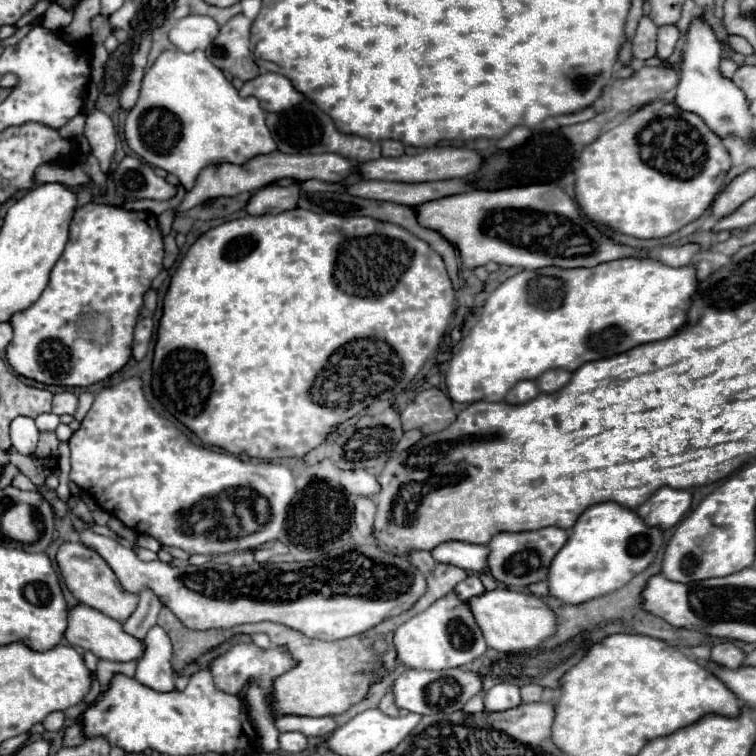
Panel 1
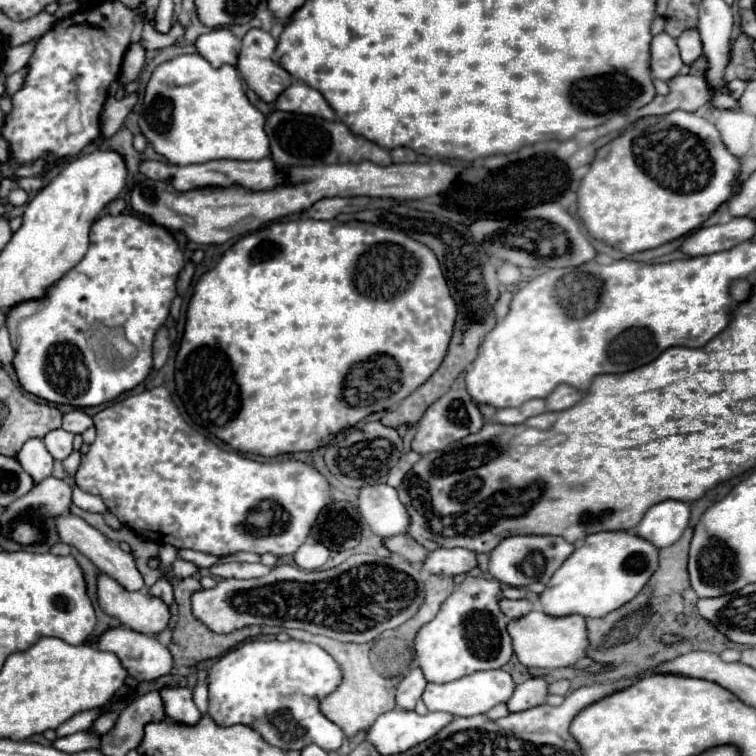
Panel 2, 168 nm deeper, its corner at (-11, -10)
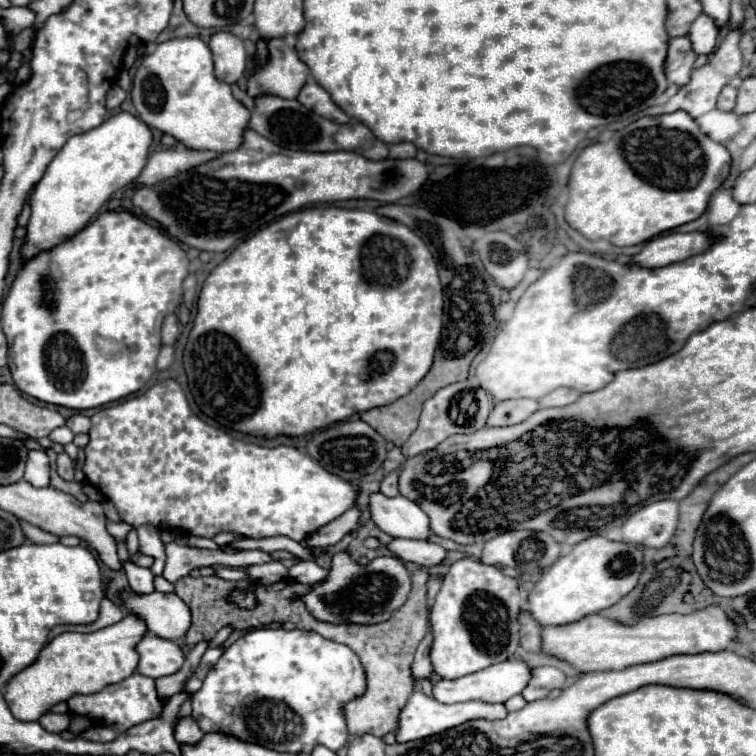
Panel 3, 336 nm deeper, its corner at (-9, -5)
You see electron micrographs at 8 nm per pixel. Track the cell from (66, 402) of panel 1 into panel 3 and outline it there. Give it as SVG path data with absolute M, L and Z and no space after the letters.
M74 415L66 421L66 427L72 429L72 433L88 433L90 431L90 419L86 415Z

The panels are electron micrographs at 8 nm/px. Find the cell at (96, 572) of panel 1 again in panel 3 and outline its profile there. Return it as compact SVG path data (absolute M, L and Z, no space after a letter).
M124 593L124 605L128 611L146 619L148 631L170 641L180 641L186 637L192 615L190 607L176 593Z

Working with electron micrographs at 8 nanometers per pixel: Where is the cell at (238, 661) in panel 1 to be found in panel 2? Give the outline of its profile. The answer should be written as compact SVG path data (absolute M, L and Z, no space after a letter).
M254 640L246 642L222 658L210 668L210 704L208 716L220 726L248 724L262 734L262 738L280 750L302 750L308 744L318 744L326 752L338 750L344 732L334 722L318 712L318 694L330 694L340 684L340 668L328 652L316 644L306 644L298 640L278 642L278 640Z

